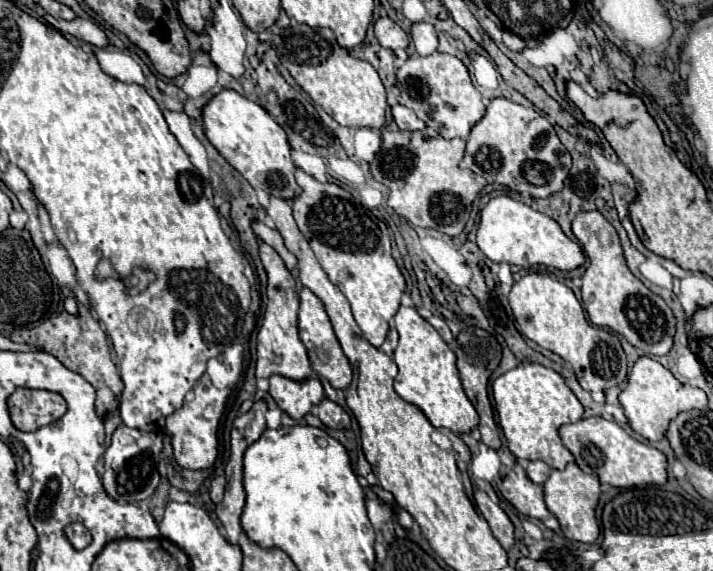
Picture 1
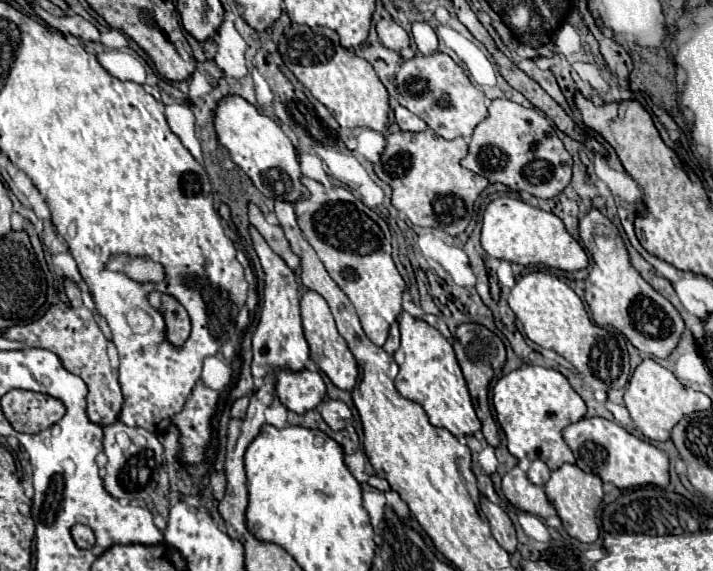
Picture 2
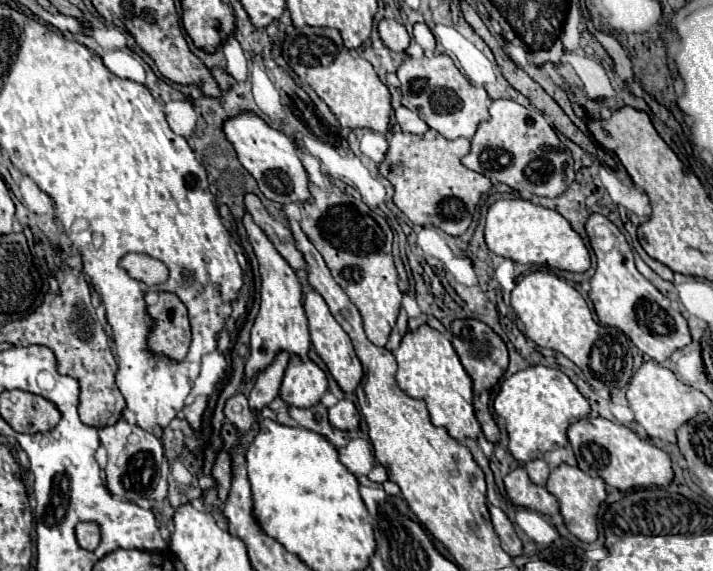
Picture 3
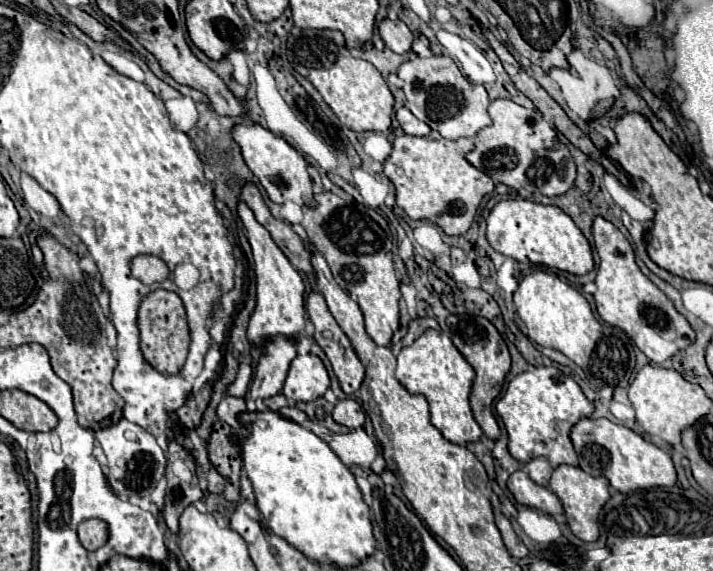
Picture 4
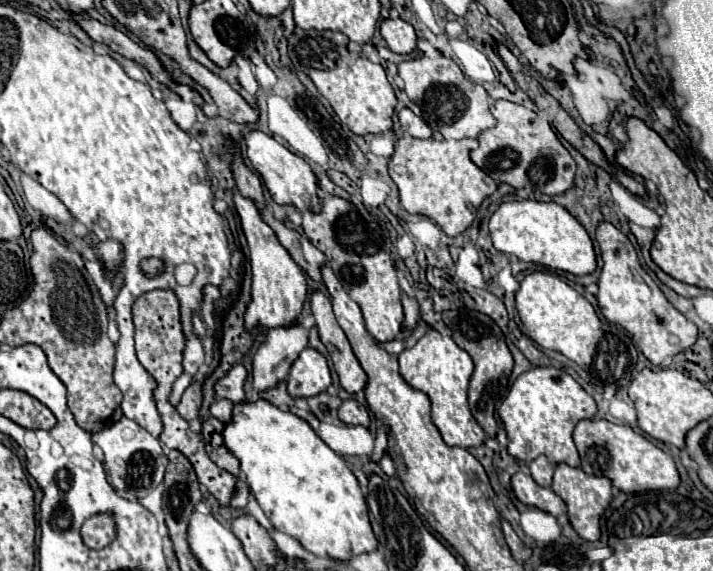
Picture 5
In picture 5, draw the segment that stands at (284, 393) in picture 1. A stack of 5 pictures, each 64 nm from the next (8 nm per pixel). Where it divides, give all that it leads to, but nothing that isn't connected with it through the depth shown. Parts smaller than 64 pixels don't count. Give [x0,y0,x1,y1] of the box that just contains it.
[288,348,330,398]

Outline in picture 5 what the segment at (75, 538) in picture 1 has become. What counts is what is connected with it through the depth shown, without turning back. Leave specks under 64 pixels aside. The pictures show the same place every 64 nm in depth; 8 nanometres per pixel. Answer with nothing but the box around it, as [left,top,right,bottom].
[80,514,116,550]

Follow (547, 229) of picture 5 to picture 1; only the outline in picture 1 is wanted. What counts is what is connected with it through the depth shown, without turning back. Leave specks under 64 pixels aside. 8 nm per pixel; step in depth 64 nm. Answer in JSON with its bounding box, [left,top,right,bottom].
[476,196,584,270]

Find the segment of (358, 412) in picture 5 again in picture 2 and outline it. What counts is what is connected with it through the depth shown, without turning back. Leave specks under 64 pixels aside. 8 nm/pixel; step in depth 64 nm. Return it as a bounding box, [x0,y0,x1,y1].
[318,400,352,430]

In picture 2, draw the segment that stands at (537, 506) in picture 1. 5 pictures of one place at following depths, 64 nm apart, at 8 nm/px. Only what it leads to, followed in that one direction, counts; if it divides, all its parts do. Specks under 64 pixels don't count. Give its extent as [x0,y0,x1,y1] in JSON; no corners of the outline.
[502,466,556,518]

